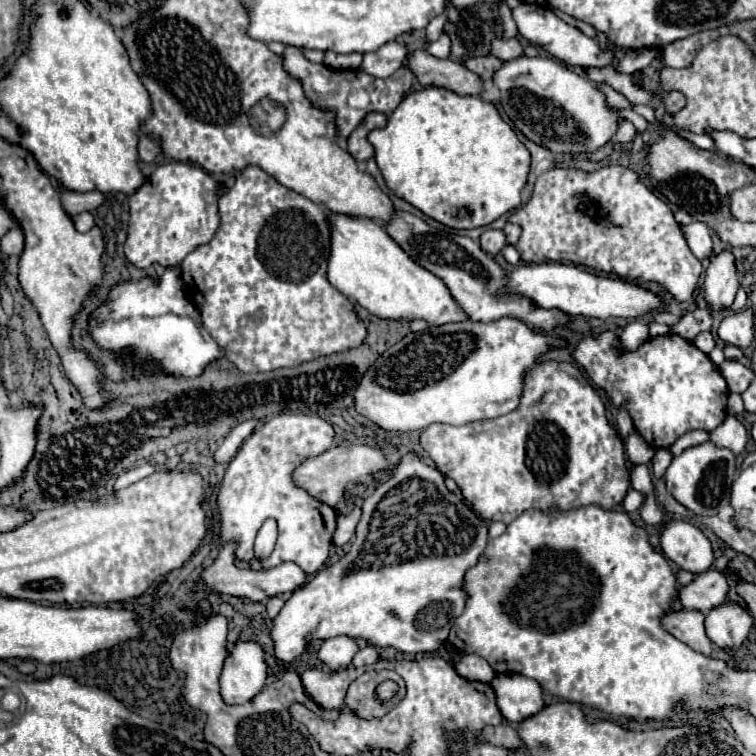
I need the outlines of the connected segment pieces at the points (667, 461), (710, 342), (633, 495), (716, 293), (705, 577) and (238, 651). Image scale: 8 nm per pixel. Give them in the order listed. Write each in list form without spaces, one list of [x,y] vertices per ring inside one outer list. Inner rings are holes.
[[[658,449],[651,461],[654,478],[663,478],[666,468],[671,464],[673,456],[669,449]]]
[[[702,332],[702,334],[694,340],[694,346],[696,346],[698,350],[702,350],[704,354],[710,354],[712,348],[714,348],[714,338],[712,338],[712,334],[710,334],[710,332]]]
[[[631,488],[623,500],[623,509],[627,513],[634,512],[640,508],[643,500],[643,494]]]
[[[720,252],[710,260],[704,280],[706,302],[712,312],[720,312],[732,306],[734,296],[740,288],[738,272],[734,266],[734,256],[730,252]]]
[[[708,570],[702,576],[696,576],[696,580],[690,586],[684,586],[680,590],[680,602],[684,608],[710,612],[726,602],[728,596],[728,580],[718,570]]]
[[[238,642],[232,646],[220,676],[222,700],[226,704],[244,704],[252,700],[266,682],[264,652],[256,642]]]

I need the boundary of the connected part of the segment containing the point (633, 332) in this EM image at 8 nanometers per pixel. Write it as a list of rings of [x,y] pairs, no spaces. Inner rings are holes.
[[[630,322],[620,336],[620,344],[624,352],[638,350],[640,344],[646,340],[648,340],[648,324],[642,324],[642,322]]]

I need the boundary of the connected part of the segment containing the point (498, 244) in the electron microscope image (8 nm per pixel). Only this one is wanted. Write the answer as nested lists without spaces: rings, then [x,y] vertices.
[[[486,230],[482,236],[480,236],[480,246],[484,252],[488,254],[498,254],[504,246],[506,246],[506,236],[502,230]]]

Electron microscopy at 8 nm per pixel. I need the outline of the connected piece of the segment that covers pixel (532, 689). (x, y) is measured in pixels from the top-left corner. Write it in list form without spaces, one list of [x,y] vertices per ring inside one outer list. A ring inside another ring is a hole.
[[[498,674],[490,686],[496,692],[498,708],[508,722],[522,722],[544,708],[542,688],[536,680],[518,674]]]

